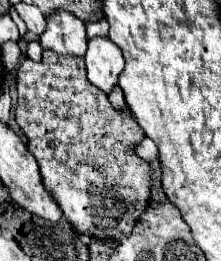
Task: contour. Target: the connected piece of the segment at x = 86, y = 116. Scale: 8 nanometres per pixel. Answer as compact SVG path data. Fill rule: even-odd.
M45 51L39 63L23 59L17 69L17 93L17 123L29 139L27 147L41 167L43 183L61 205L65 219L77 231L93 237L109 237L113 239L113 243L119 239L119 235L129 235L141 211L147 209L151 185L149 163L139 159L133 151L133 145L139 143L145 133L141 131L129 109L125 113L115 111L107 95L99 93L99 89L89 83L83 57L57 55L51 51Z

